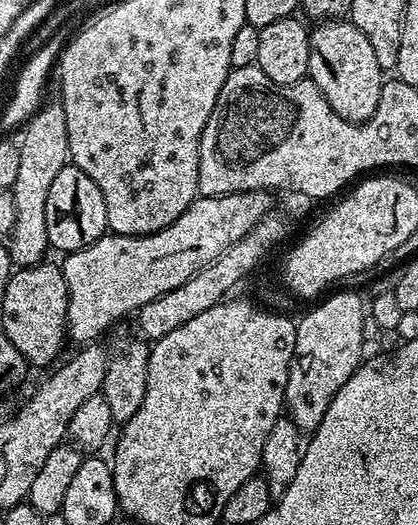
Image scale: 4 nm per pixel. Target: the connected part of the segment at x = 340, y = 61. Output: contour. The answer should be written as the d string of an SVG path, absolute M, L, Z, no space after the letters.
M340 18L316 23L314 27L309 32L311 49L307 76L338 116L351 124L364 124L377 110L377 102L381 102L385 69L377 66L369 38L365 38L355 24Z

